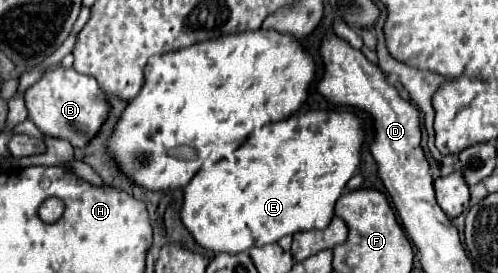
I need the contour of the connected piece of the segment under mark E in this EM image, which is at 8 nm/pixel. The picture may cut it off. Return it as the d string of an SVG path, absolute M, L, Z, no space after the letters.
M346 110L298 112L278 124L254 130L240 148L228 150L222 160L206 164L184 188L180 220L194 242L214 254L238 254L254 246L278 242L282 236L302 230L322 230L334 216L334 204L344 194L346 182L360 162L364 140L362 120Z

